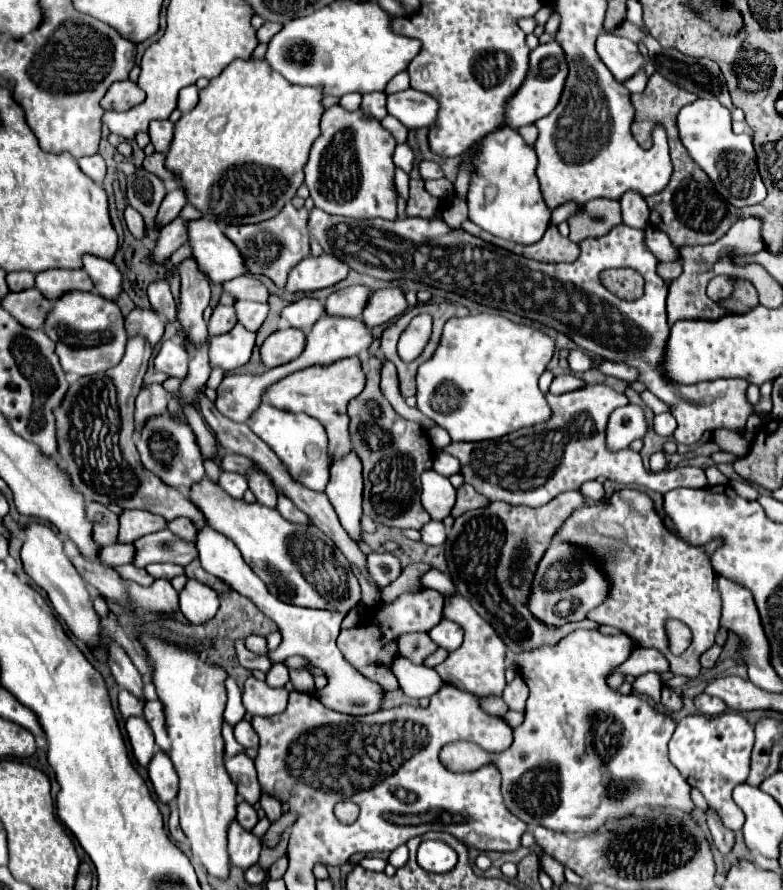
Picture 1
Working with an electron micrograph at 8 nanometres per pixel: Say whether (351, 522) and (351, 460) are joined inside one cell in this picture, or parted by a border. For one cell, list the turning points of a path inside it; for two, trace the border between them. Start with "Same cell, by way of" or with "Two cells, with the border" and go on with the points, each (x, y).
Same cell, by way of (349, 491)

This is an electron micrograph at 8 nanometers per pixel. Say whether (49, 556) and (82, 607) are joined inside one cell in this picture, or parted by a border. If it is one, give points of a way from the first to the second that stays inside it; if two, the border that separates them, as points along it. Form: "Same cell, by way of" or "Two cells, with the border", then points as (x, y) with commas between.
Same cell, by way of (65, 585)

